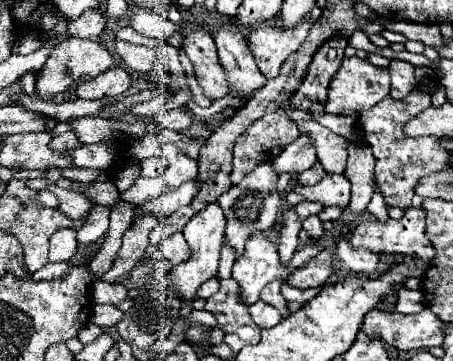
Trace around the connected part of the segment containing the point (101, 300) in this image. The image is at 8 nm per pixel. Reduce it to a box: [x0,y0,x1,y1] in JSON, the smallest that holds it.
[88,280,126,304]

